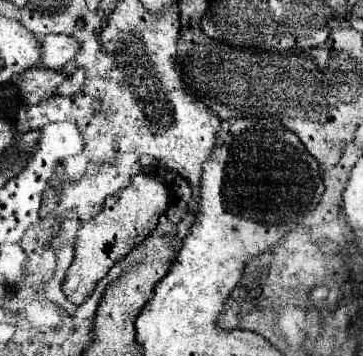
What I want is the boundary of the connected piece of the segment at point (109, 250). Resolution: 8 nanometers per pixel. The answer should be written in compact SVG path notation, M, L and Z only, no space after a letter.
M146 172L136 174L126 188L108 196L104 210L92 220L84 222L82 228L78 230L78 238L74 244L74 260L62 282L64 296L76 306L86 302L92 290L96 288L98 280L104 278L118 260L122 260L134 246L138 246L146 236L154 232L158 218L168 208L168 202L170 190L166 182Z

